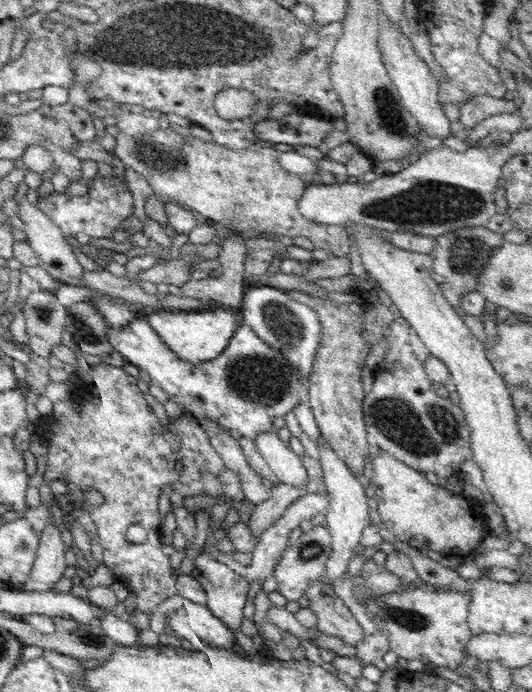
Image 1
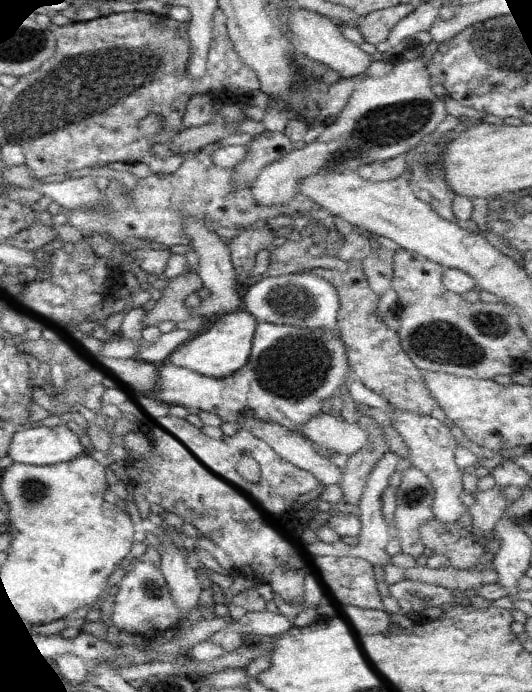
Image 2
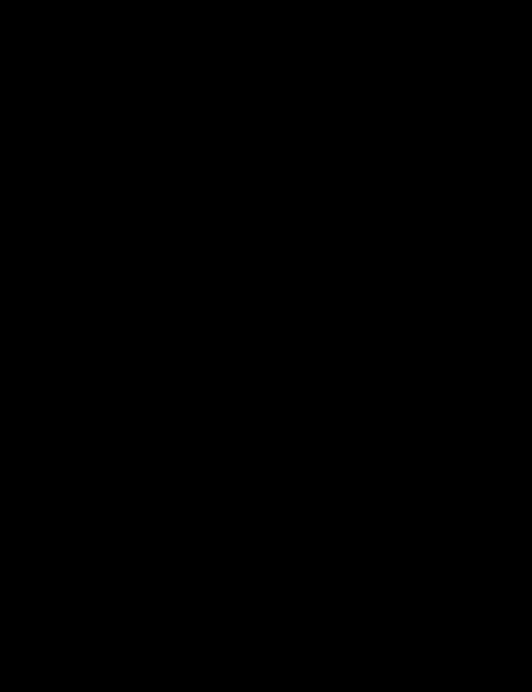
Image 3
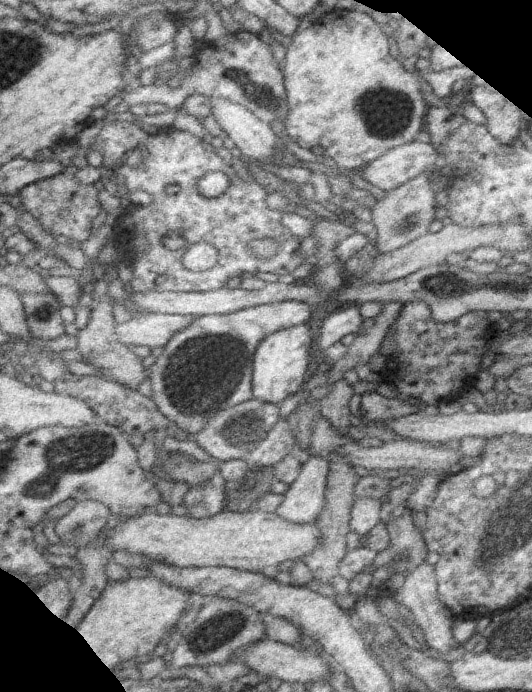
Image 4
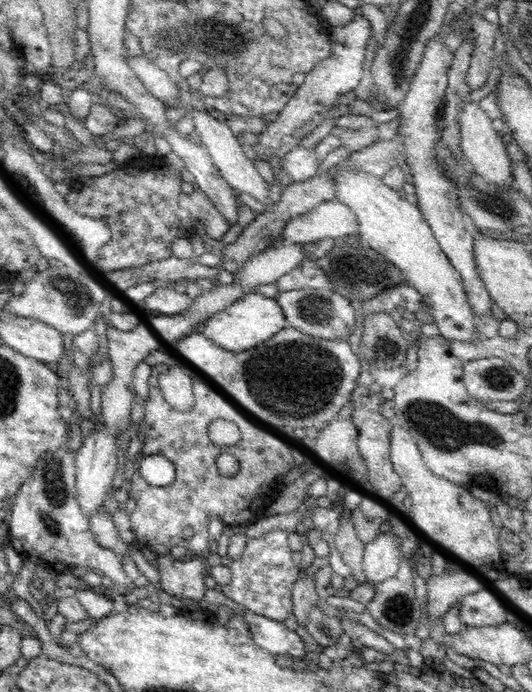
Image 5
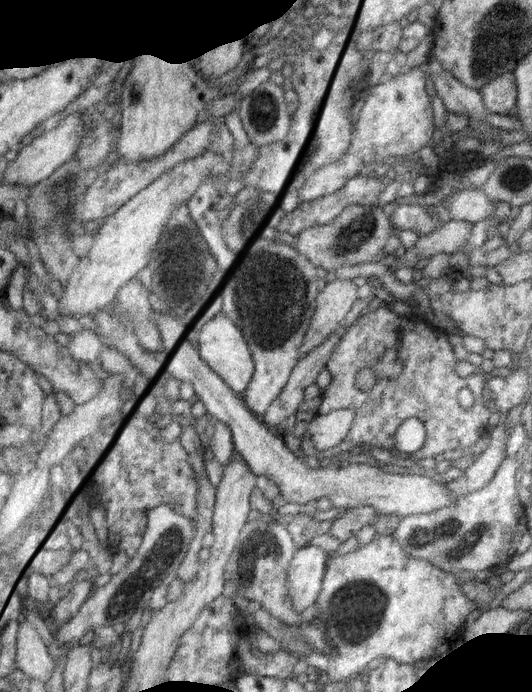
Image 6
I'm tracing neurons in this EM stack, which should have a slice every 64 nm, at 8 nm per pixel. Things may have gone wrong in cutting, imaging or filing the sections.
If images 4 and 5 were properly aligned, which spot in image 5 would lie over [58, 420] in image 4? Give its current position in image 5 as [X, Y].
[420, 464]

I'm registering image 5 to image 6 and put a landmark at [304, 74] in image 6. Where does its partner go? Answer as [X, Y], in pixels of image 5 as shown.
[529, 425]

